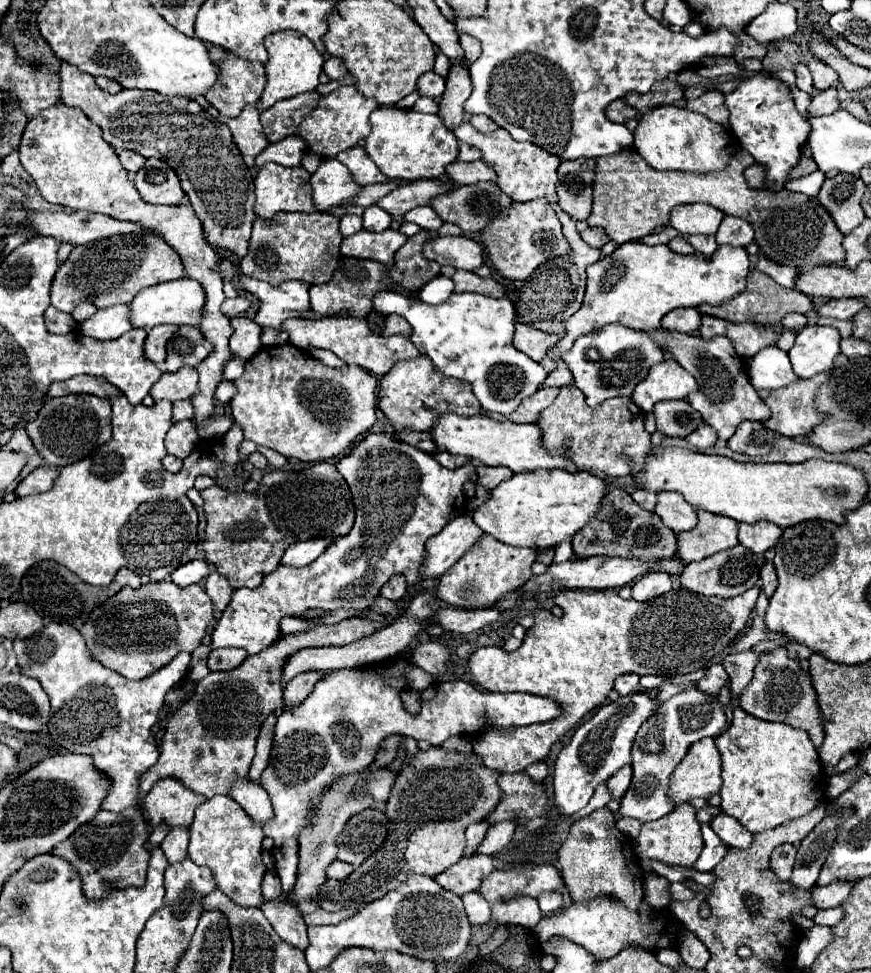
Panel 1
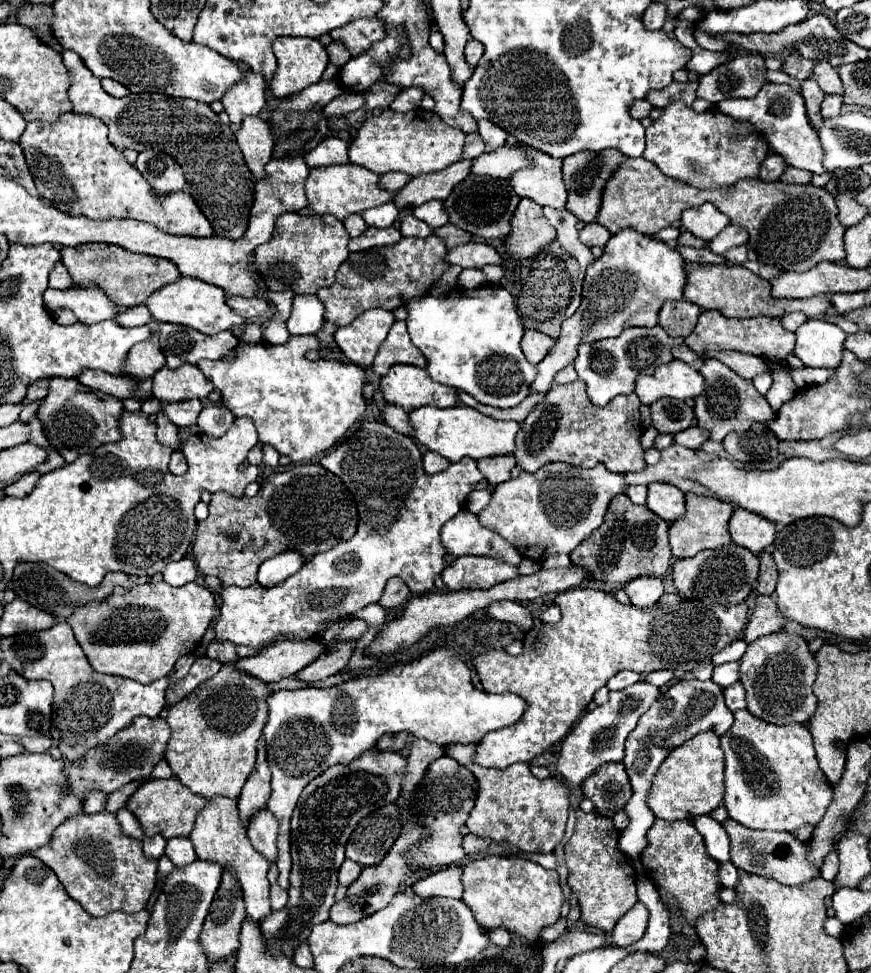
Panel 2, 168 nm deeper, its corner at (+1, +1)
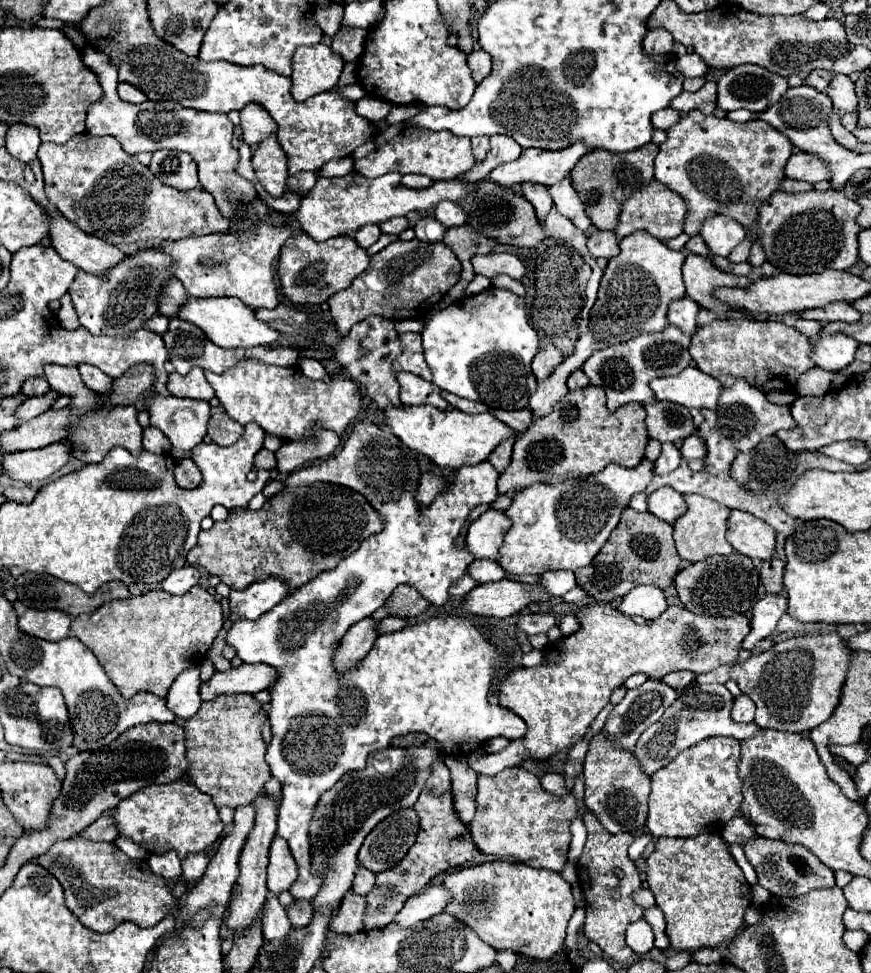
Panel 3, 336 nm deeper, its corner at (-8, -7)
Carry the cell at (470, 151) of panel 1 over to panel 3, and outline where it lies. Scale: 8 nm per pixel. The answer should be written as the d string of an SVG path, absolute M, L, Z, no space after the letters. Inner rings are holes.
M476 136L476 138L472 138L472 152L474 152L476 162L482 162L482 160L486 158L488 150L490 150L490 142L488 142L486 136Z

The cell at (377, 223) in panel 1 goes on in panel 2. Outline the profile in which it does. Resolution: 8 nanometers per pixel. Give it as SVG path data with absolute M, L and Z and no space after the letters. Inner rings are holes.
M387 202L383 206L375 206L365 210L363 220L367 222L367 226L375 226L375 228L389 228L393 226L393 222L399 218L399 210L393 202Z

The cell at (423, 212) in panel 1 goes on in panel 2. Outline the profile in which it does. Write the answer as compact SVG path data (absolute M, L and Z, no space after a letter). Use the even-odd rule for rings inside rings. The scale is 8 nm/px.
M431 200L431 202L425 202L417 208L413 208L413 216L427 222L431 228L439 228L449 222L449 216L447 216L441 200Z

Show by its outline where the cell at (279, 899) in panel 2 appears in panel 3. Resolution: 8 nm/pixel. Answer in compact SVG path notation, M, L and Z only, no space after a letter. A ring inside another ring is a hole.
M294 900L286 912L288 912L290 924L294 928L300 928L300 926L306 926L312 918L312 904L308 900Z

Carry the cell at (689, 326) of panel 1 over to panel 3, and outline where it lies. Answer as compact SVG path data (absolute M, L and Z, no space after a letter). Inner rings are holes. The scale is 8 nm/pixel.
M686 296L684 300L676 300L670 304L668 322L680 328L686 336L694 336L698 330L698 322L696 322L698 312L700 312L700 306Z

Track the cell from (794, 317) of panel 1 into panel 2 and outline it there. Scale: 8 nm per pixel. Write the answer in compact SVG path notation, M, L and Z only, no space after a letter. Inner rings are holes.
M791 312L791 314L785 314L785 316L781 318L781 322L783 322L783 328L785 328L785 330L795 332L801 324L807 322L807 316L801 314L801 312Z

